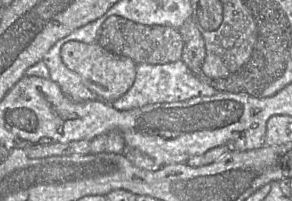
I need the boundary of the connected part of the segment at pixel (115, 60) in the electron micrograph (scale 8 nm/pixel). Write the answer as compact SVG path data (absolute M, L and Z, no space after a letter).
M67 42L61 49L61 56L64 64L81 77L83 83L98 96L98 99L110 104L123 96L136 78L137 63L134 60L112 53L97 42Z

